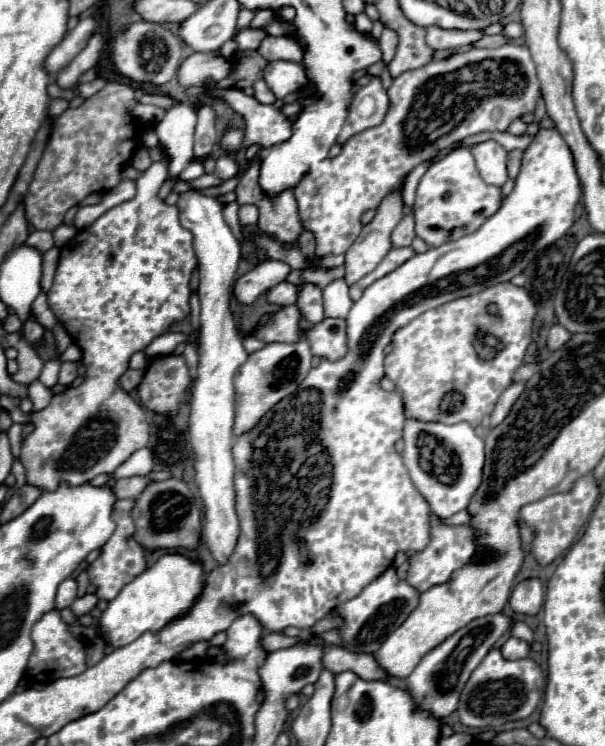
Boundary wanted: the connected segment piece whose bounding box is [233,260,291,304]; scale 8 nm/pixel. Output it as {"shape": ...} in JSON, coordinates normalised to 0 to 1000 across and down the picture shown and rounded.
{"shape":[[[438,349],[435,354],[428,354],[425,359],[418,359],[388,378],[388,389],[385,389],[388,399],[398,408],[415,408],[445,386],[458,383],[461,378],[471,378],[478,365],[481,365],[478,354],[464,349]]]}

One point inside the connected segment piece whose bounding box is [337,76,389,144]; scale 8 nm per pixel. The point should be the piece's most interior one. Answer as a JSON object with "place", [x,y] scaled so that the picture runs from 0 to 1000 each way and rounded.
{"place":[612,139]}

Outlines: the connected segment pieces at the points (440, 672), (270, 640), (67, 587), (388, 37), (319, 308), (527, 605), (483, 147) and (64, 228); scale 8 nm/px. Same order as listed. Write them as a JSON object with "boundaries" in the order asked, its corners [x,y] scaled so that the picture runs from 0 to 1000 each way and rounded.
{"boundaries":[[[[812,823],[812,826],[788,828],[769,842],[755,845],[749,853],[742,853],[732,863],[716,869],[709,877],[702,877],[696,887],[689,890],[689,895],[673,909],[673,925],[683,941],[696,952],[706,952],[722,965],[739,962],[745,954],[752,954],[759,930],[769,914],[775,912],[779,901],[792,893],[795,882],[818,866],[818,861],[835,850],[841,836],[845,836],[841,828],[831,823]]],[[[448,847],[448,850],[435,853],[431,863],[435,863],[438,874],[445,877],[445,874],[451,874],[451,871],[464,871],[464,869],[478,869],[478,866],[488,866],[488,863],[498,863],[501,858],[504,858],[501,853],[494,853],[494,855],[478,855],[478,853],[464,850],[464,847]]],[[[111,775],[98,783],[98,791],[94,791],[94,818],[101,815],[114,815],[121,810],[121,804],[127,802],[127,780],[124,775]]],[[[636,38],[626,51],[626,64],[633,67],[633,83],[643,86],[653,75],[653,67],[656,67],[656,46],[650,40]]],[[[498,381],[494,391],[491,391],[491,410],[501,421],[498,429],[498,440],[511,440],[521,432],[531,432],[537,426],[534,421],[534,402],[531,402],[531,386],[524,386],[521,381]]],[[[874,775],[864,777],[851,786],[841,812],[848,815],[848,820],[855,823],[868,823],[868,826],[884,826],[894,812],[898,812],[898,786],[888,775]]],[[[795,190],[779,198],[795,239],[812,249],[831,249],[838,244],[838,201],[821,190]]],[[[98,300],[91,308],[88,308],[88,322],[91,322],[91,330],[101,332],[107,324],[114,324],[121,316],[127,314],[127,306],[117,303],[117,300]]]]}

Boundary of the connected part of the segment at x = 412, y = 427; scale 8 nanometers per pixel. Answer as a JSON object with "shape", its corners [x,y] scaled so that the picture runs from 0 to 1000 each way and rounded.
{"shape":[[[673,563],[666,576],[666,619],[676,630],[679,646],[693,662],[709,673],[712,686],[726,694],[742,694],[759,684],[769,684],[795,649],[802,622],[802,592],[792,587],[772,566],[749,571],[726,566]]]}

